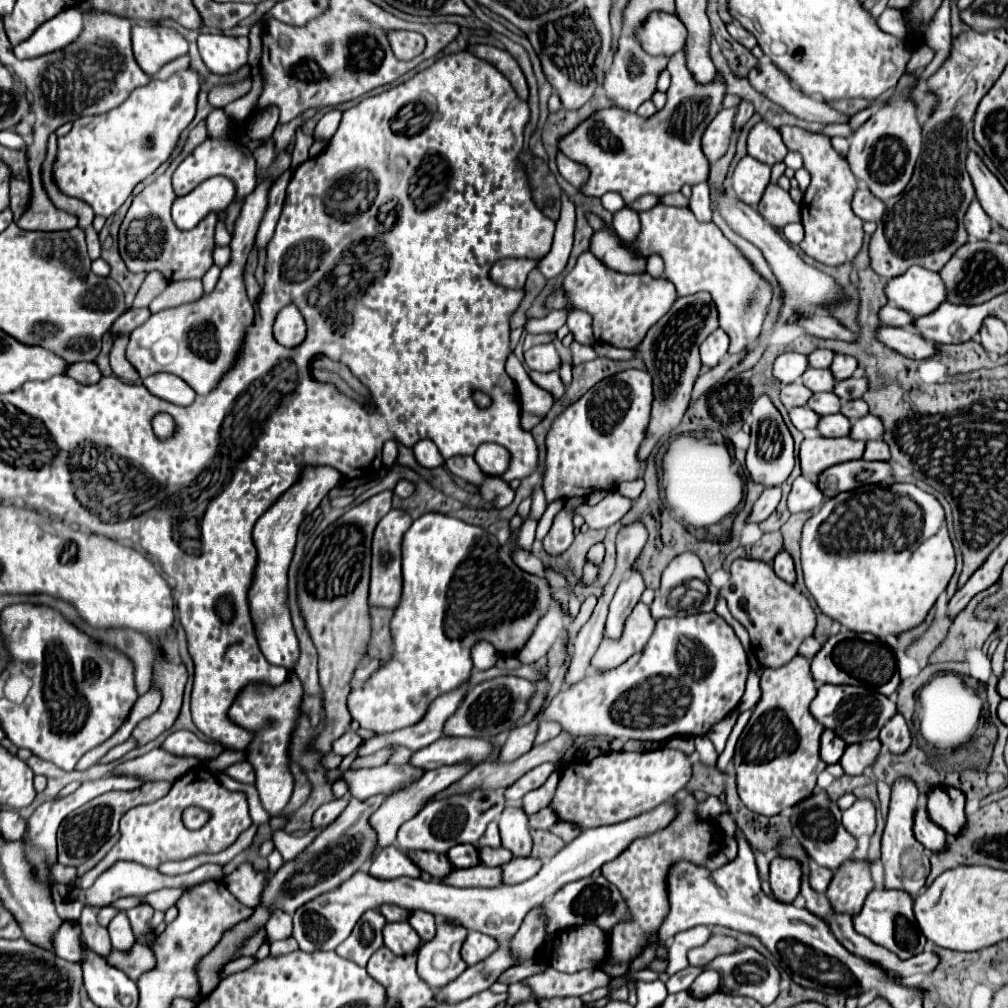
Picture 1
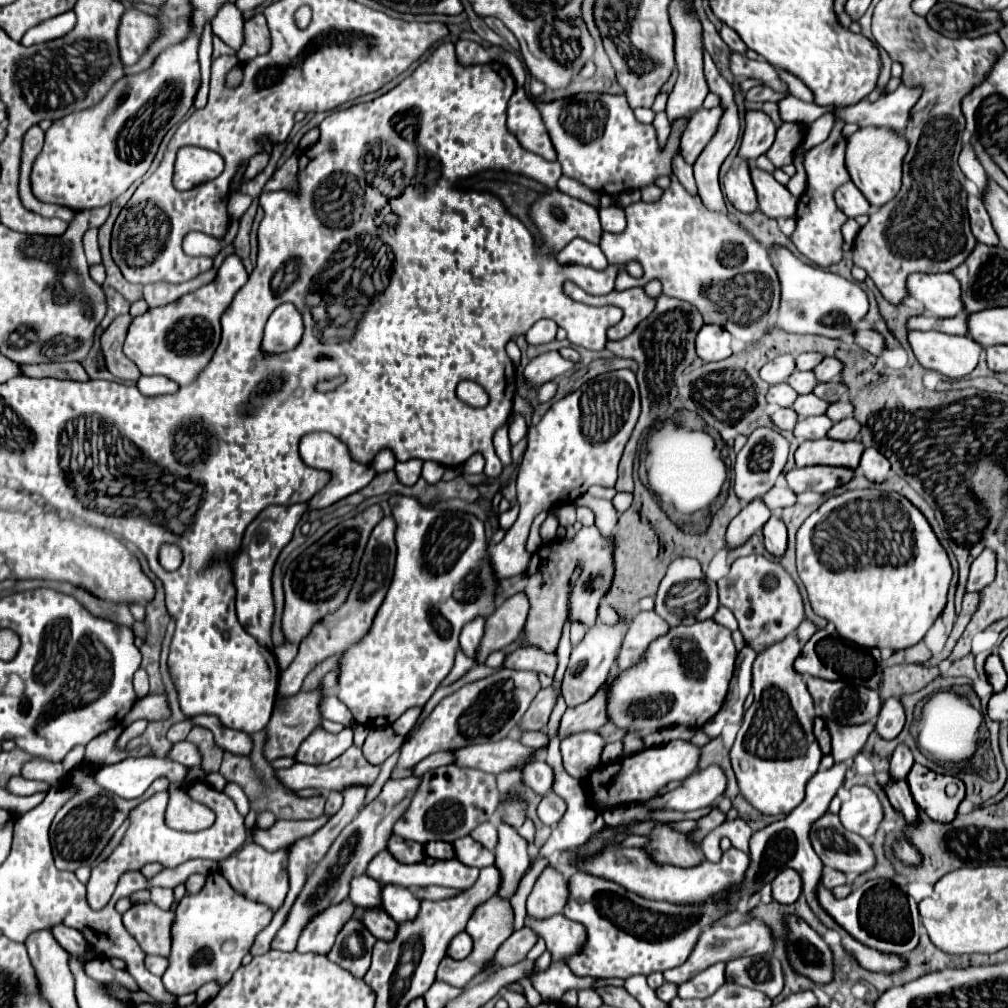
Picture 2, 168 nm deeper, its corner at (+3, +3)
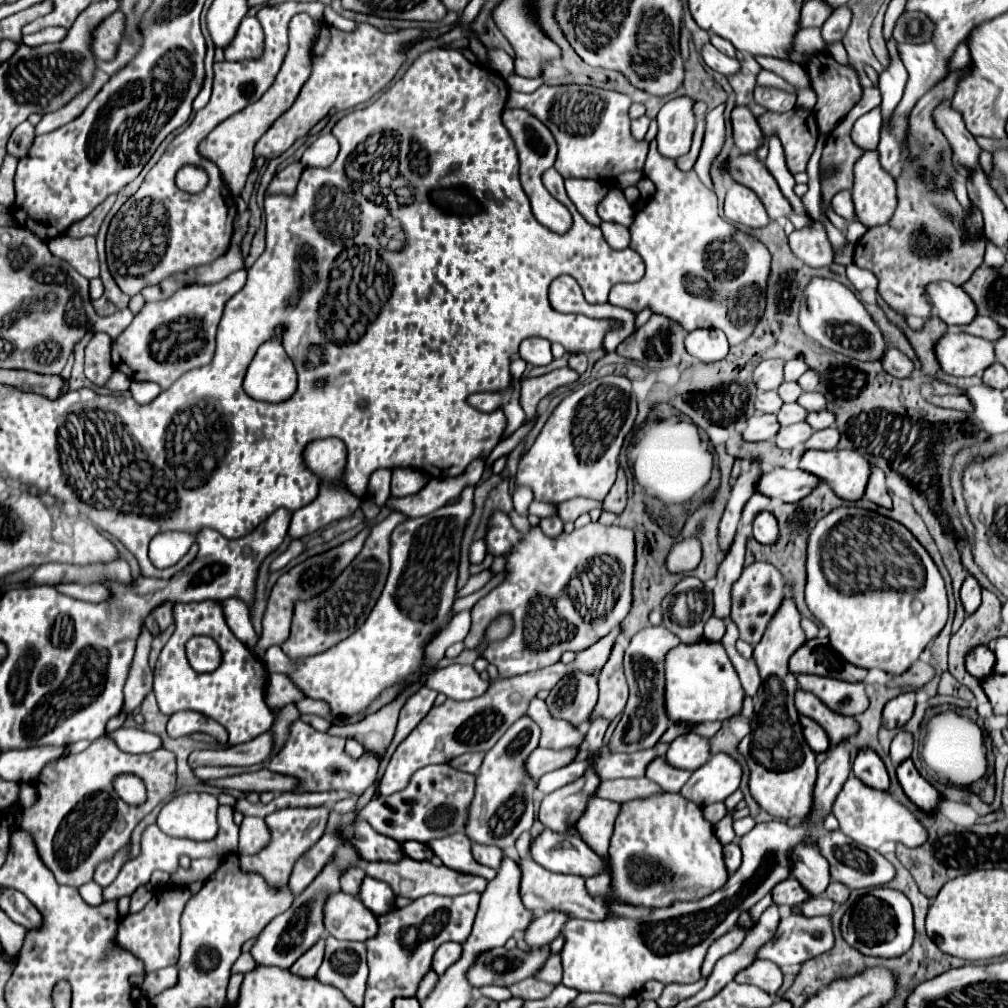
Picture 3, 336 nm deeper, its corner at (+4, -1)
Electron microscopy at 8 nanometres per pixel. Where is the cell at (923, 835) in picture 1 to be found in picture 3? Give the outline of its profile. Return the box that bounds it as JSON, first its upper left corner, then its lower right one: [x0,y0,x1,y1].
[852,750,890,792]

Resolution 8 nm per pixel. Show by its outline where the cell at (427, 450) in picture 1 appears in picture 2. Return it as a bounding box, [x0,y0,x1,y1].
[395,460,423,486]

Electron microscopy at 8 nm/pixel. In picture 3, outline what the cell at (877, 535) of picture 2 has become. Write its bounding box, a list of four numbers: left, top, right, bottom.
[804,506,948,674]

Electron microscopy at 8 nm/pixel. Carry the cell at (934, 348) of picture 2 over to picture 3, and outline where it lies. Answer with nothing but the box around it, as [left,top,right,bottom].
[934,330,996,376]

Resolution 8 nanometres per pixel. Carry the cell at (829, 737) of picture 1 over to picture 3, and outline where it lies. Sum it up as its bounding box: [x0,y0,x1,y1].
[802,716,830,752]

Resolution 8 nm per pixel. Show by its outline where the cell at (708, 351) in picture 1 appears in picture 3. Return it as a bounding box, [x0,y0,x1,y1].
[686,328,730,362]

